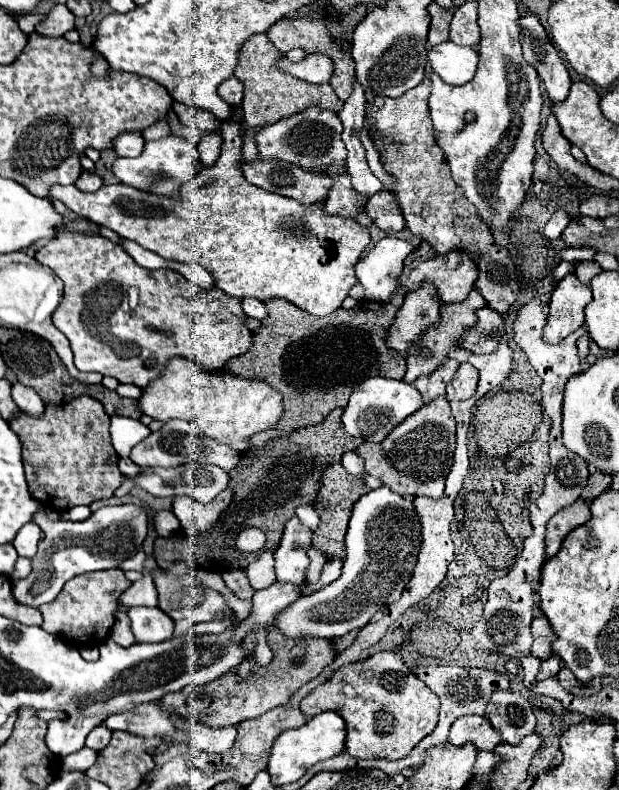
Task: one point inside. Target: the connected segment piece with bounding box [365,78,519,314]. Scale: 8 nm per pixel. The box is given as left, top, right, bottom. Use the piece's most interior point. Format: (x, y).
(435, 209)

